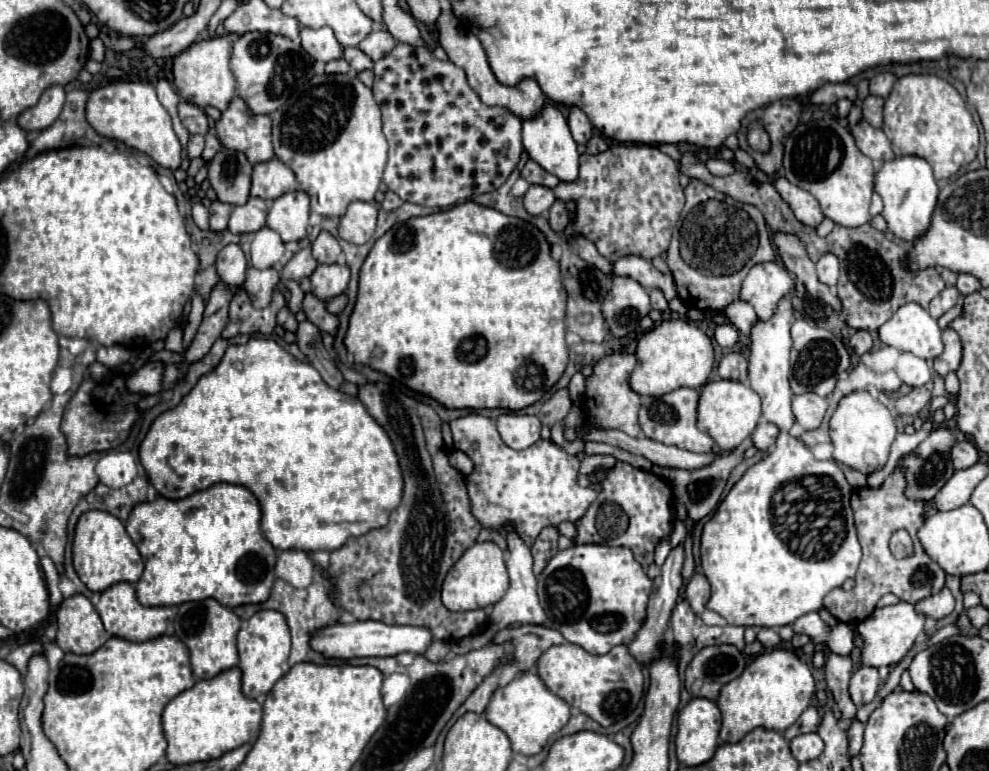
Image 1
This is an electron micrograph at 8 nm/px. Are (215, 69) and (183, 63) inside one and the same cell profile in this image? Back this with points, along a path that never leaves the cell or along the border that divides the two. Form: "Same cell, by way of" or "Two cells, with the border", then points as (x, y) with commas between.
Same cell, by way of (202, 59)

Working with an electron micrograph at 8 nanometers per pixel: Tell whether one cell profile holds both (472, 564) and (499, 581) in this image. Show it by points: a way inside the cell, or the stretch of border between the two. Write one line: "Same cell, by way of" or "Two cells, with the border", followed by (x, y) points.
Same cell, by way of (486, 568)

